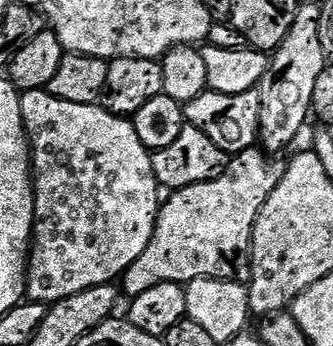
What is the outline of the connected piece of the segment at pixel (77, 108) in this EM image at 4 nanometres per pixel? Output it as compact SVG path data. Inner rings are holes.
M42 88L22 93L19 101L21 102L23 128L25 131L31 128L27 133L27 139L31 145L31 166L35 185L35 230L27 262L27 291L25 296L28 300L36 300L39 304L50 306L61 302L61 298L73 298L73 294L81 294L81 290L89 290L93 286L118 281L123 272L129 270L129 266L133 266L133 262L137 262L137 258L141 258L145 246L149 246L149 238L153 238L153 230L159 217L161 185L153 174L151 152L141 142L141 138L137 138L135 125L128 117L114 116L108 108L99 104L65 102L54 96L50 90Z

